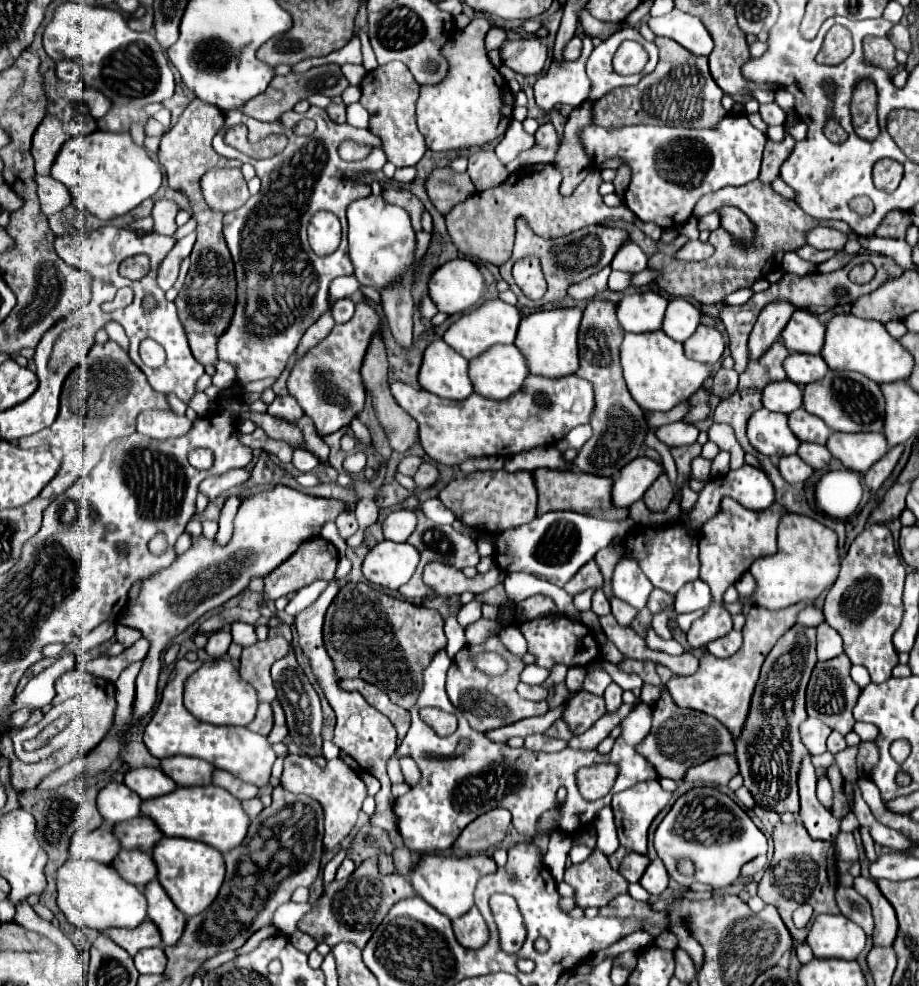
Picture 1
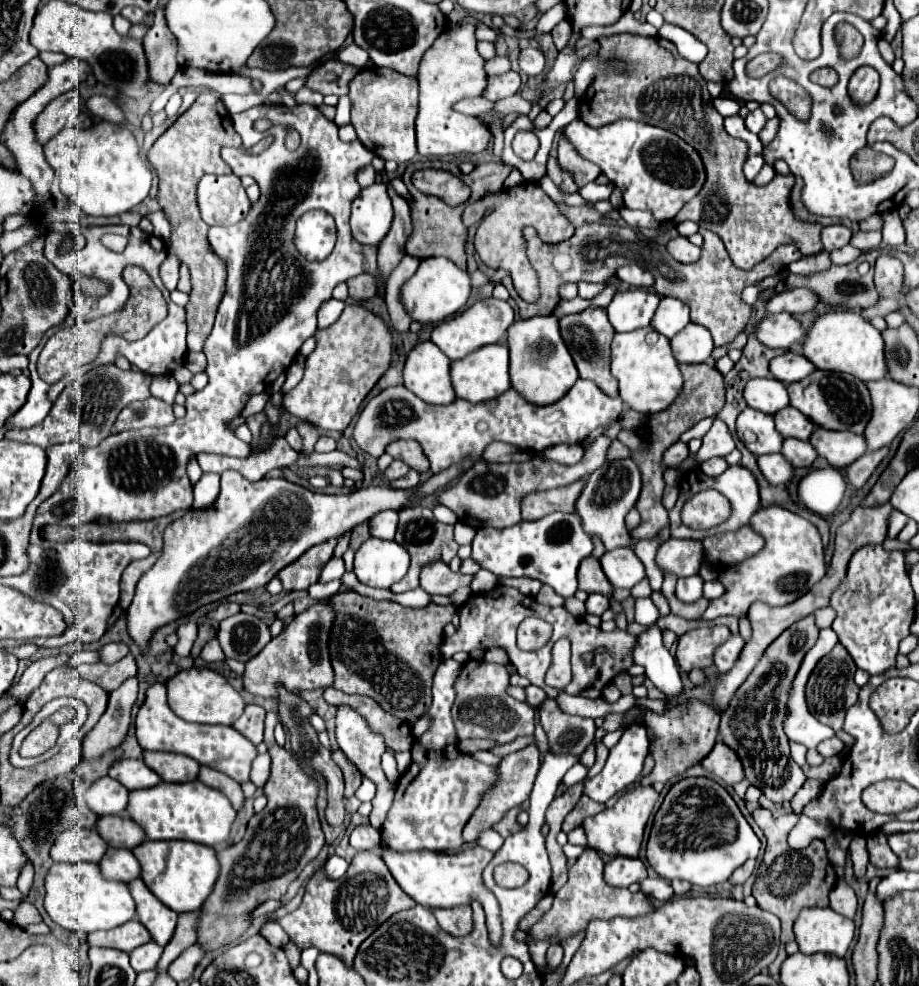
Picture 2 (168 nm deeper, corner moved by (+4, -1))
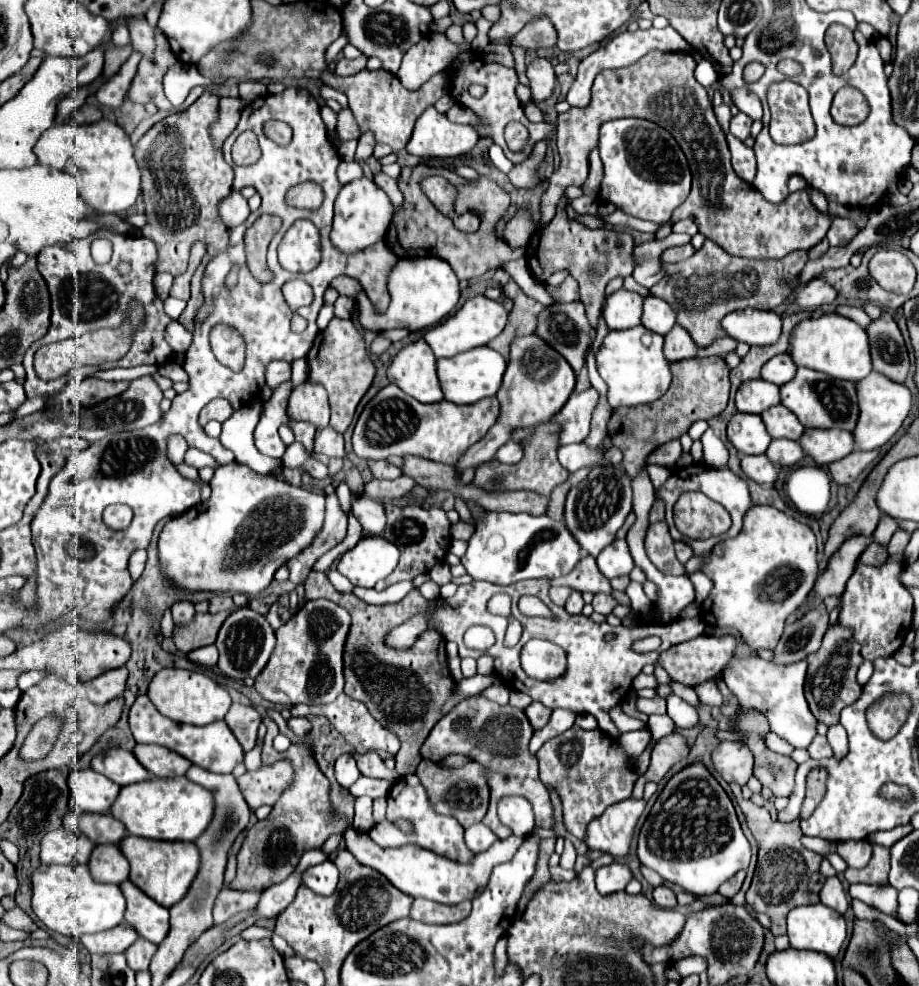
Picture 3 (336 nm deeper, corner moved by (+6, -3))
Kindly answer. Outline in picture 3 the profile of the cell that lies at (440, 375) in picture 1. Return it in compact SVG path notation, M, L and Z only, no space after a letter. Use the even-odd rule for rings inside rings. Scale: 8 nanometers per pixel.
M419 339L405 345L391 361L387 377L401 391L415 397L421 403L437 403L443 399L443 391L435 373L435 355L431 347Z

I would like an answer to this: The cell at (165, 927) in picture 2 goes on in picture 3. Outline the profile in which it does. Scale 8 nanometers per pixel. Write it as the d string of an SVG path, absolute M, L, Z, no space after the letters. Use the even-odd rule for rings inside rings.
M123 881L119 887L127 899L125 923L129 923L139 937L159 945L169 933L169 911L147 897L131 881Z

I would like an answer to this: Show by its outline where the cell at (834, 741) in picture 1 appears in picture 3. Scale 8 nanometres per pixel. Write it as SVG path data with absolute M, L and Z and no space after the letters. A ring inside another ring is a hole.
M815 735L815 739L807 747L807 751L809 751L811 759L817 759L817 761L827 759L827 757L833 755L833 751L831 751L831 747L829 747L829 743L827 743L827 739L823 735Z

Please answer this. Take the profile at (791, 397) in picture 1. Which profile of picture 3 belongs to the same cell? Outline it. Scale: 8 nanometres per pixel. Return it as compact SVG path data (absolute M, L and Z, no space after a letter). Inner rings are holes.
M763 379L745 381L739 385L735 395L735 407L741 413L761 413L771 405L779 403L779 387Z

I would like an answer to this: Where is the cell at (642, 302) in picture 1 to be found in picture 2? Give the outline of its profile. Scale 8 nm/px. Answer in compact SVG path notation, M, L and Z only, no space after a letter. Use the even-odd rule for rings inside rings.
M627 289L615 293L613 301L607 307L609 321L615 331L635 331L649 327L661 297L649 289Z

